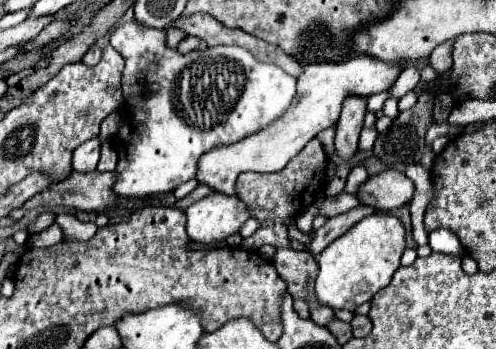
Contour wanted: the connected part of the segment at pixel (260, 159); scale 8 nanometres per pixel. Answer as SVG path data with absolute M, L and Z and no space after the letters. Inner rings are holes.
M351 55L339 65L305 63L303 75L297 77L295 101L291 101L287 113L283 113L283 117L271 123L271 127L265 127L255 135L247 135L247 139L241 139L239 143L229 143L227 147L215 147L203 153L195 175L197 181L225 195L235 195L235 181L241 173L277 173L285 169L289 159L293 159L293 155L297 155L307 141L311 141L319 131L337 123L341 103L347 95L369 97L373 93L381 93L395 83L399 73L399 65L391 65L367 55Z

